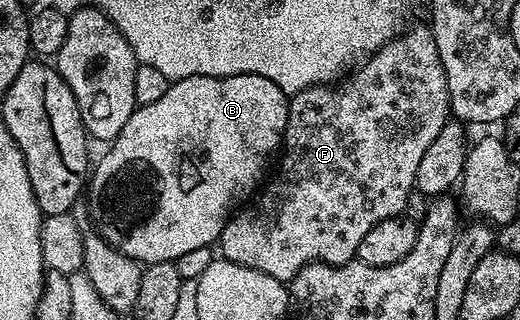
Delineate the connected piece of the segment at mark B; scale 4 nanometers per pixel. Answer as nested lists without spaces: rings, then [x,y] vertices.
[[[192,75],[186,79],[170,82],[167,93],[163,93],[163,97],[159,97],[159,101],[151,101],[151,105],[136,107],[131,113],[131,117],[127,117],[127,125],[123,125],[123,129],[119,129],[116,137],[106,146],[109,148],[106,149],[105,156],[98,163],[96,160],[95,166],[92,168],[91,178],[87,183],[87,202],[97,232],[112,247],[119,249],[119,253],[131,257],[142,265],[172,263],[179,257],[183,257],[183,253],[188,253],[190,249],[213,247],[220,240],[230,215],[234,214],[239,205],[244,204],[262,186],[263,180],[266,178],[265,170],[269,167],[269,158],[273,154],[274,158],[282,150],[289,100],[290,96],[285,95],[283,89],[279,89],[279,85],[275,85],[275,81],[267,81],[267,77],[258,75],[228,75],[227,77]]]

